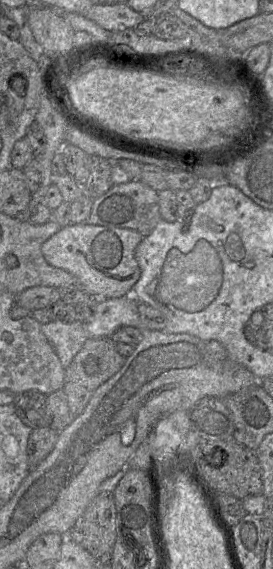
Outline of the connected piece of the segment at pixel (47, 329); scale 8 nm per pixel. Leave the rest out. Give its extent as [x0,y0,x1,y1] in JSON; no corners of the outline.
[41,321,88,368]

